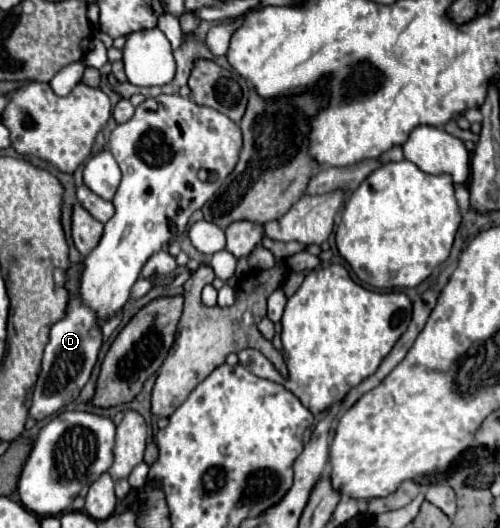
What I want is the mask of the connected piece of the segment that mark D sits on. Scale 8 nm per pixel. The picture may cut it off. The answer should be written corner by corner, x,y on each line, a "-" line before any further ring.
71,263
67,269
65,289
69,291
69,303
67,303
63,319
59,319
49,331
49,343
45,345
45,351
43,351
41,373
35,383
33,403
29,409
29,415
37,421
41,421
49,415
55,415
61,407
69,405
71,401
75,401
79,397
79,391
89,381
91,371
99,357
99,349
103,343
101,323
99,323
97,313
91,307
87,307
79,295
81,271
83,271
83,263

